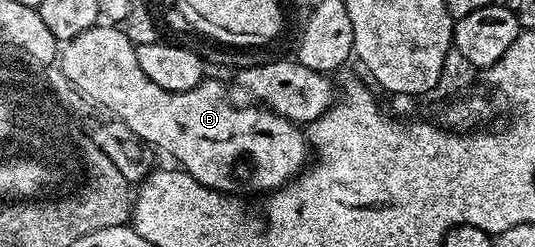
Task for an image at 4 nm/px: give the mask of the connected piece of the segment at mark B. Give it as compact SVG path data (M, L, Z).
M117 26L101 27L91 27L72 37L68 41L70 44L66 48L64 45L60 53L59 67L85 97L125 122L146 145L158 144L167 155L174 156L181 163L178 165L200 184L222 194L268 194L284 188L290 180L301 175L310 159L311 145L306 133L292 120L253 102L232 104L228 90L212 78L202 80L199 86L186 92L163 90L163 86L155 86L155 82L143 74L136 47L126 38L124 31Z

